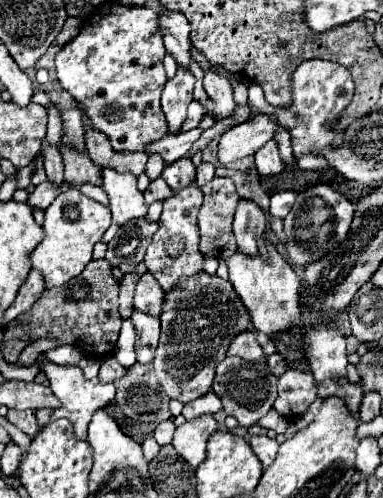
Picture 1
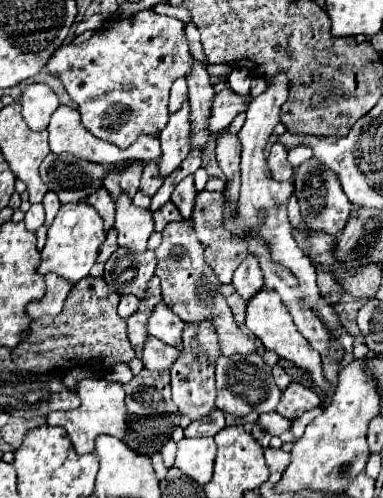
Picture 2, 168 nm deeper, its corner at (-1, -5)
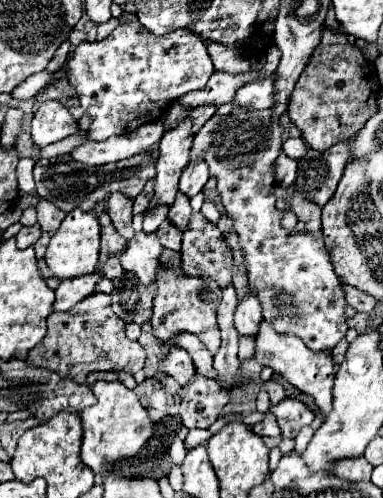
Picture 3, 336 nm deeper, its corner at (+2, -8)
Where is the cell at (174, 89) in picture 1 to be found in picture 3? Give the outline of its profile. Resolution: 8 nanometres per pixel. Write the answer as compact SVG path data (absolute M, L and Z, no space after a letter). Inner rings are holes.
M186 118L178 128L166 132L160 140L160 158L156 162L156 192L150 200L148 210L158 206L174 204L174 196L178 192L178 180L182 168L190 162L190 146L192 146L192 122Z

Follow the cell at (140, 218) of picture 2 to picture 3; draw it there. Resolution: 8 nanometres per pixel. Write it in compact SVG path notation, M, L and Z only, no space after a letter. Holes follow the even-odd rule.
M138 232L130 242L126 252L120 256L122 268L136 274L136 278L150 286L156 282L158 270L162 268L160 254L162 254L162 244L156 234L144 234Z

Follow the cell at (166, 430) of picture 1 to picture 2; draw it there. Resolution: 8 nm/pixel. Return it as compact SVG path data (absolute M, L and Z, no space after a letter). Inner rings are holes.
M167 439L167 441L161 445L161 455L163 455L165 467L171 467L173 461L175 461L175 441L173 441L173 439Z

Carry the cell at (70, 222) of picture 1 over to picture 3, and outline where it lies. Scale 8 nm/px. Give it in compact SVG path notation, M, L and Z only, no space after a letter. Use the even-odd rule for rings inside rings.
M76 208L66 214L58 234L52 236L48 250L46 250L46 264L48 264L50 272L60 280L86 276L86 274L96 272L98 250L100 250L100 222L98 222L96 214Z

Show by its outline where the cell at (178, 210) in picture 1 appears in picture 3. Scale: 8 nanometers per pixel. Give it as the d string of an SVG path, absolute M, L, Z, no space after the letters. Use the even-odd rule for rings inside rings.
M166 266L162 268L156 280L156 286L158 294L154 298L154 316L150 324L154 328L154 336L158 338L158 342L174 346L178 334L192 332L200 336L200 340L208 346L212 354L216 354L220 348L220 330L216 324L216 308L222 296L220 286L210 278L188 278L182 272L176 276L176 272Z

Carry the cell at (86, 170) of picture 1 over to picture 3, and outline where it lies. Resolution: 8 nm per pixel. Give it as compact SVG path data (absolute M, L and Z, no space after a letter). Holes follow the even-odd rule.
M106 212L100 214L100 226L102 226L100 264L104 264L110 256L118 256L118 252L122 252L122 248L126 248L126 240L122 240L122 236L118 236L118 232L112 226L112 220Z

